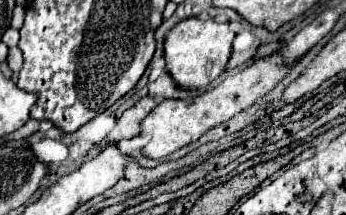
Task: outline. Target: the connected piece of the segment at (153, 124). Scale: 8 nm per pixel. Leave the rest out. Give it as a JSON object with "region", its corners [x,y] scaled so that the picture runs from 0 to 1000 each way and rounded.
{"region":[[[789,247],[766,274],[743,274],[714,321],[702,321],[679,349],[662,349],[645,386],[633,386],[610,423],[592,423],[569,451],[552,451],[552,460],[471,460],[408,563],[408,628],[436,637],[431,665],[408,693],[408,712],[419,730],[436,730],[436,740],[465,740],[465,730],[523,693],[529,674],[575,647],[598,600],[668,553],[697,507],[731,488],[737,460],[766,442],[801,377],[812,377],[829,349],[835,321],[841,321],[841,302],[818,302],[818,284],[806,284],[806,256]]]}

